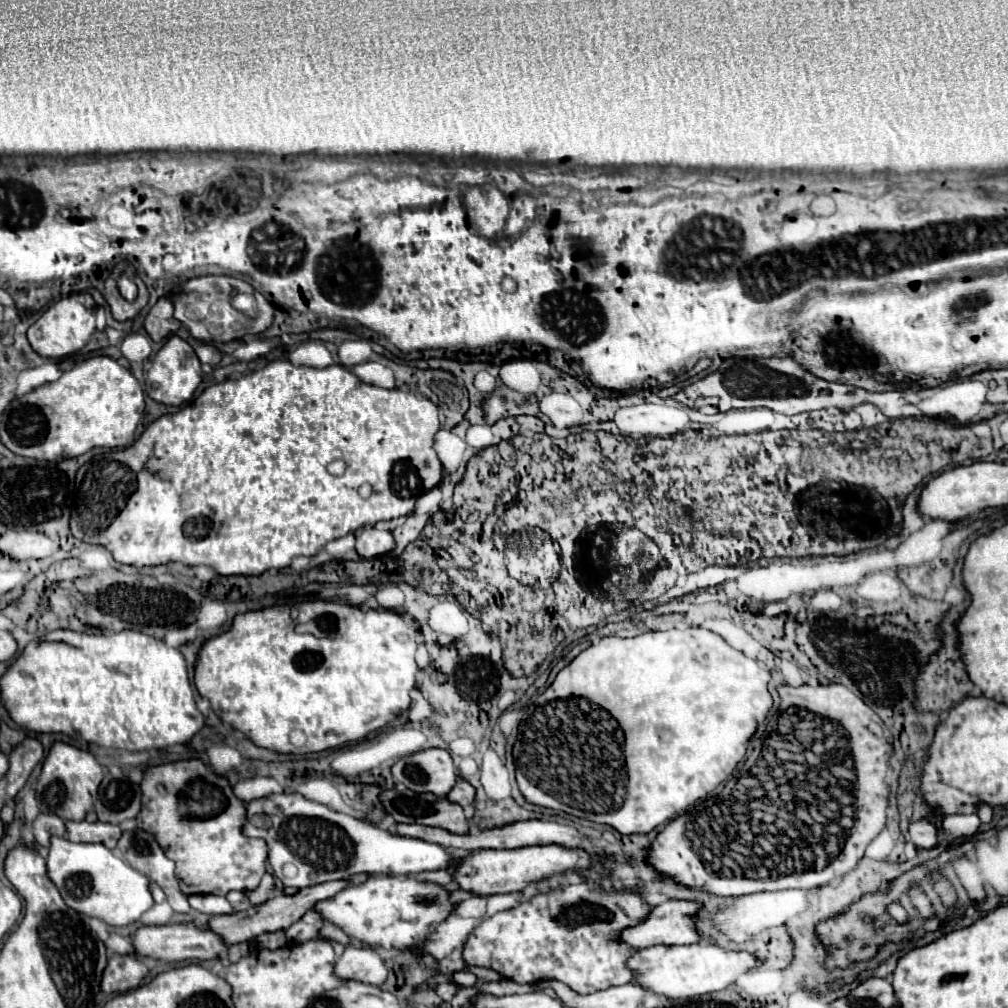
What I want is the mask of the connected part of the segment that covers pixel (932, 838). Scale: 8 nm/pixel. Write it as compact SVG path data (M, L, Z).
M923 817L923 819L911 823L909 839L915 843L915 847L929 849L929 847L937 845L937 831L939 831L939 827L933 821L929 821L927 817Z

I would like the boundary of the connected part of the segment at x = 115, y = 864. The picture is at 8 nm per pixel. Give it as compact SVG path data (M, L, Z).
M51 837L47 875L73 911L97 917L109 925L131 925L155 903L149 891L149 877L135 871L105 845L73 843L63 837Z

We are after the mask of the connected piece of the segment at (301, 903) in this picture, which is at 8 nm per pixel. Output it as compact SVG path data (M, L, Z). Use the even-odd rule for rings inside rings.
M327 881L321 885L313 885L309 889L301 889L297 895L281 895L277 893L273 899L269 899L267 903L259 905L259 907L251 907L247 911L239 911L233 915L221 915L221 917L211 917L207 921L207 929L211 929L213 933L217 933L225 945L233 945L233 943L241 943L241 941L251 941L255 937L259 937L261 933L269 933L269 931L279 931L279 929L287 929L291 927L297 919L301 919L309 909L313 909L319 901L333 897L335 893L339 893L341 889L349 887L351 883L345 881Z

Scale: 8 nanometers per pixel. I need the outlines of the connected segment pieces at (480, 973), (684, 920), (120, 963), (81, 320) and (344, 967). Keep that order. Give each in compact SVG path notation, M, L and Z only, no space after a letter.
M467 967L469 971L473 971L479 979L483 979L483 981L499 981L499 979L503 979L497 971L493 971L493 969L485 969L485 967Z
M665 901L655 905L641 925L633 925L633 929L621 933L621 941L633 949L699 943L699 935L695 933L695 915L699 907L701 905L693 901Z
M111 955L103 973L101 989L105 993L125 993L141 983L147 967L133 955Z
M73 292L53 303L27 331L31 347L43 357L65 357L83 349L95 331L95 301L87 292Z
M347 945L335 963L335 975L341 979L357 979L371 985L383 985L387 973L383 957L373 947Z

